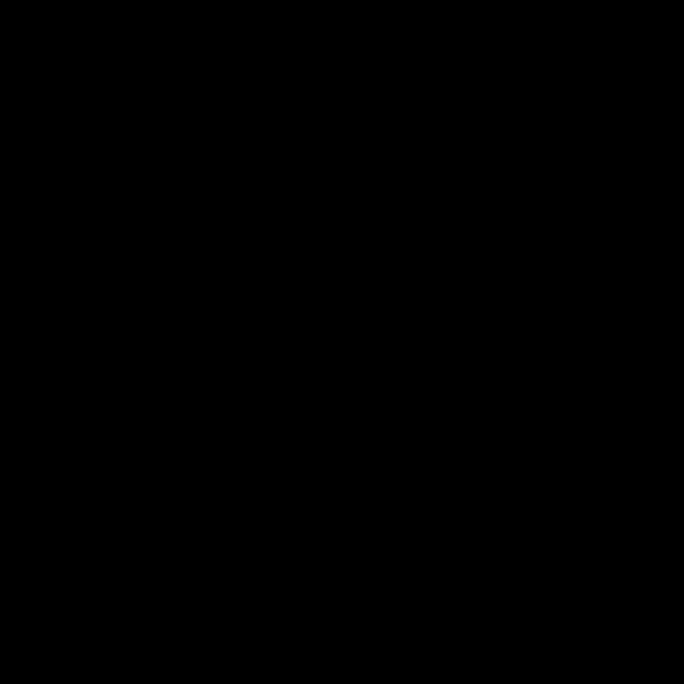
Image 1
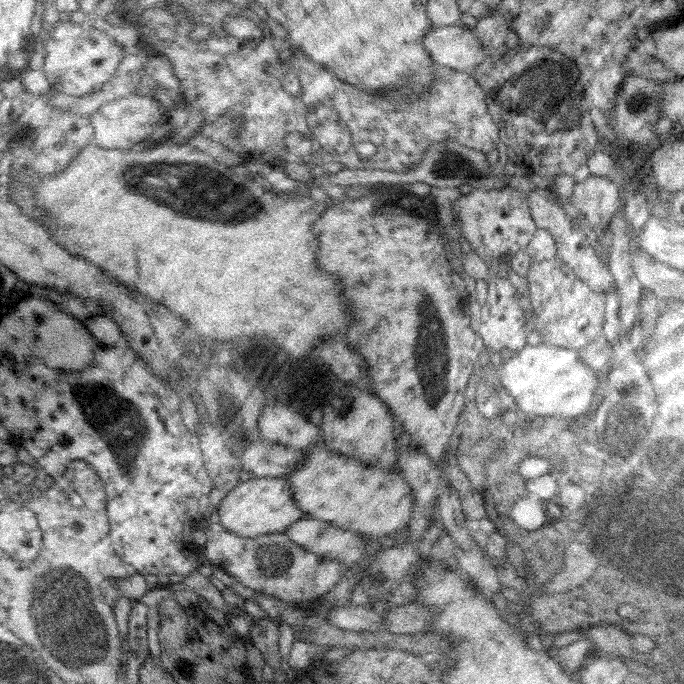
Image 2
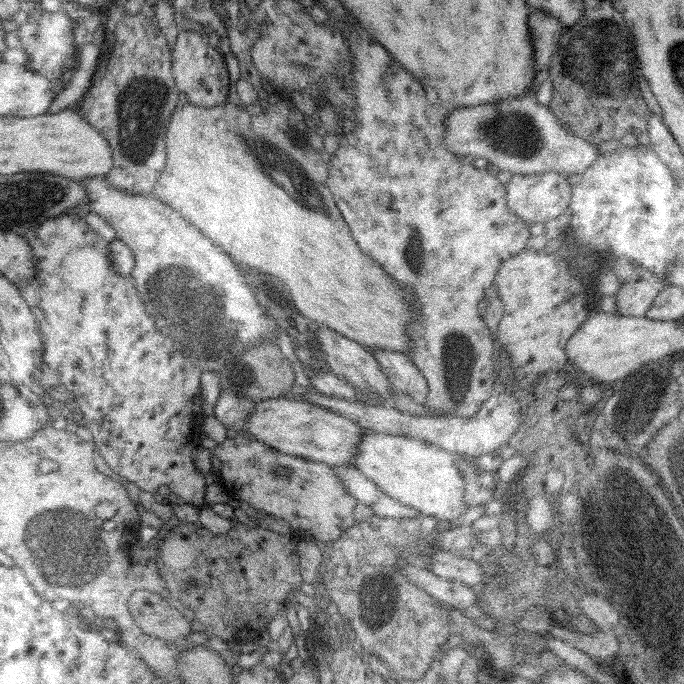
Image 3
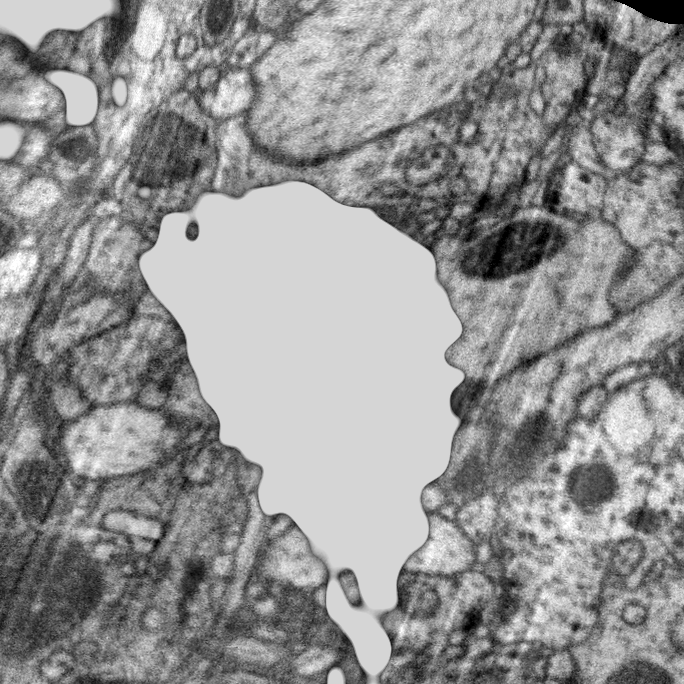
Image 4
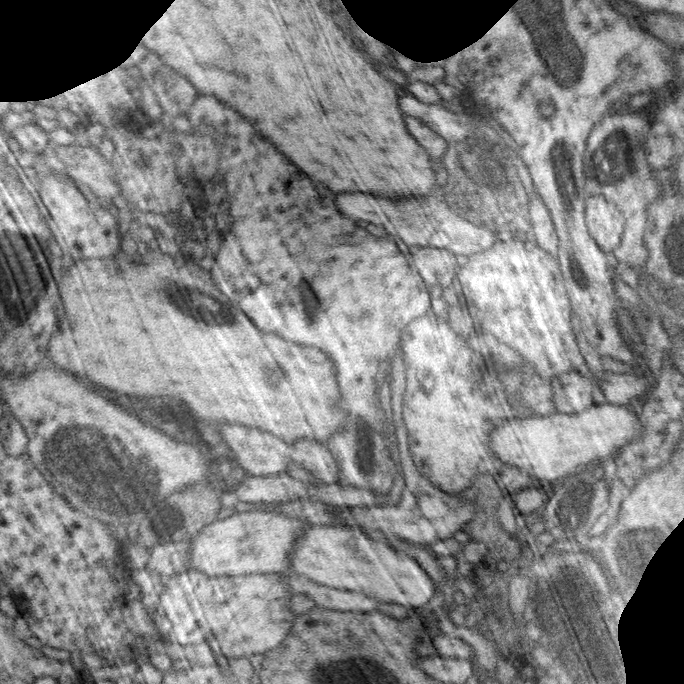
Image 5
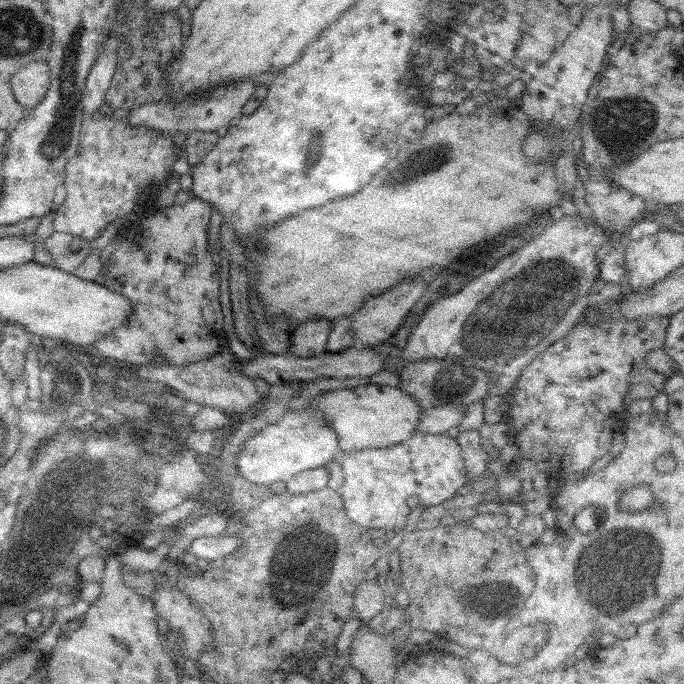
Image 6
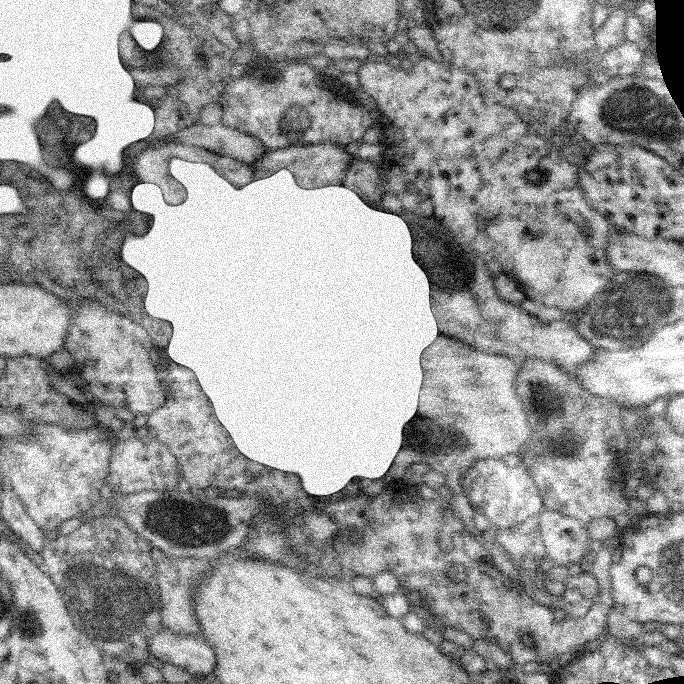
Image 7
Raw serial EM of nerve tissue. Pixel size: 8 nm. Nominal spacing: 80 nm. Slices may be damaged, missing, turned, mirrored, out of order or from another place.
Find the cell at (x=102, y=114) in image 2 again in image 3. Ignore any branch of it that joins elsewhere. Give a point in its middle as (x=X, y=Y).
(x=205, y=77)

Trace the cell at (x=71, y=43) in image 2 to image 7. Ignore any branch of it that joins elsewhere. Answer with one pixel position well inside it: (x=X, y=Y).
(x=564, y=540)

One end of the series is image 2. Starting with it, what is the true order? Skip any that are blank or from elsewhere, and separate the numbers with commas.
2, 4, 7, 3, 5, 6

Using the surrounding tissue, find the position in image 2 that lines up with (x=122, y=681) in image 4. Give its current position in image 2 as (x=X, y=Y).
(x=575, y=629)

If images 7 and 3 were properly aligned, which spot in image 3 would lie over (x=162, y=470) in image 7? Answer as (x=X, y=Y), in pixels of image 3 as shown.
(x=517, y=193)

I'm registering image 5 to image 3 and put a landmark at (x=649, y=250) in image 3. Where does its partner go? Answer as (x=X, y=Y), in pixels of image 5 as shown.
(x=530, y=340)

